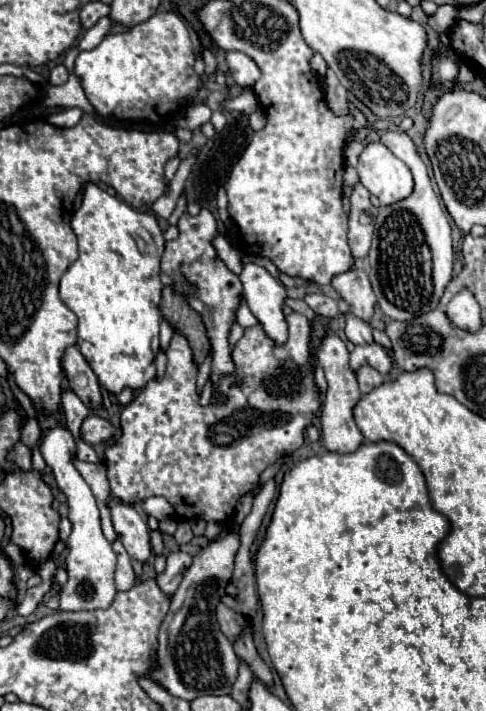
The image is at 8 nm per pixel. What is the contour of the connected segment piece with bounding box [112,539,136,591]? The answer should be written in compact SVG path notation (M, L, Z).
M116 539L112 543L114 547L114 553L118 555L118 569L116 569L116 589L118 591L128 591L134 587L134 581L136 581L136 575L132 571L132 565L130 565L130 557L128 553L124 551L122 543Z

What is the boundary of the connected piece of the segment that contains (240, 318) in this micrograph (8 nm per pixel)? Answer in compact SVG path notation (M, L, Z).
M240 297L240 307L236 311L236 321L242 325L242 327L252 327L258 323L258 319L252 315L252 311L248 311L248 305L244 303L244 297Z

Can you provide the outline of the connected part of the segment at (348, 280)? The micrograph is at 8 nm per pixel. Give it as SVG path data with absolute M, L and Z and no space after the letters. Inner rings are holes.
M358 261L354 271L346 271L342 275L336 275L332 281L332 287L338 291L338 295L348 303L348 313L356 315L358 319L364 319L366 323L374 315L376 295L370 287L368 273L364 269L364 263Z

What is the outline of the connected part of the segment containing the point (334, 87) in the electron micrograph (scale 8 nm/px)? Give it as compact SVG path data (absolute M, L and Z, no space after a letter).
M328 69L326 71L326 103L332 109L334 115L350 115L350 107L348 107L348 93L346 89L340 85L340 81L336 79L334 71Z

